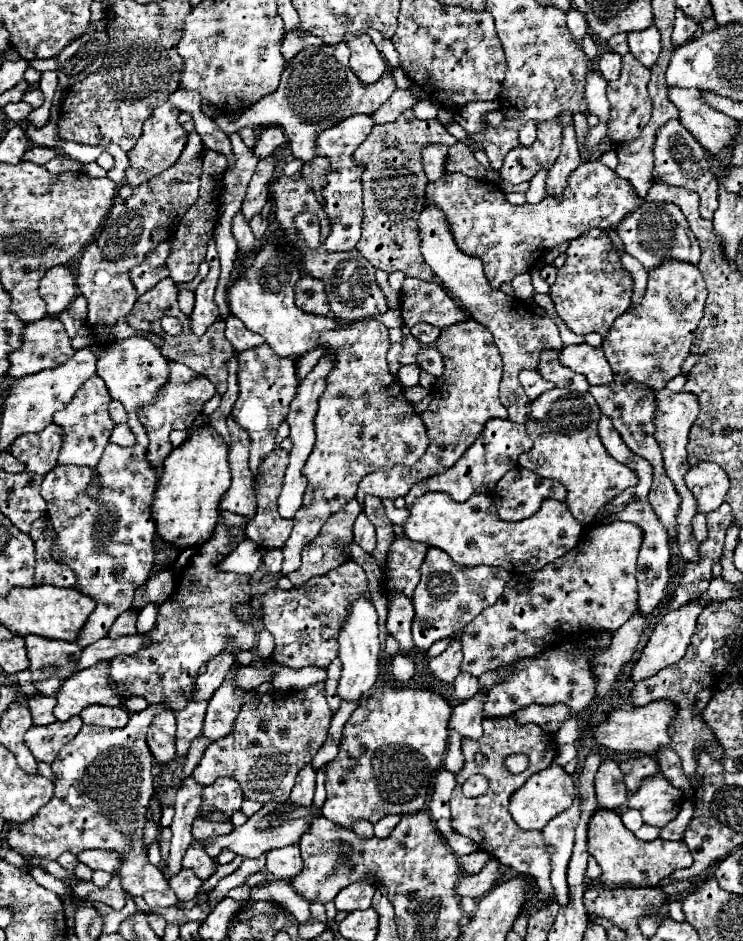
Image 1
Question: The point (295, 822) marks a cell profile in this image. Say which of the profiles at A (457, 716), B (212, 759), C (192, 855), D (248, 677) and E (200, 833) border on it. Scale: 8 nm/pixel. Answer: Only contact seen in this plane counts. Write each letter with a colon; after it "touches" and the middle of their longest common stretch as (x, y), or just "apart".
A: apart
B: touches (276, 801)
C: touches (207, 852)
D: apart
E: touches (219, 835)

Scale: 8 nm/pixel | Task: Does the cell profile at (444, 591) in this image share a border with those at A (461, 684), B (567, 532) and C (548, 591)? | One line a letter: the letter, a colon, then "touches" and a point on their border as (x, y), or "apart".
A: apart
B: touches (469, 566)
C: touches (486, 607)

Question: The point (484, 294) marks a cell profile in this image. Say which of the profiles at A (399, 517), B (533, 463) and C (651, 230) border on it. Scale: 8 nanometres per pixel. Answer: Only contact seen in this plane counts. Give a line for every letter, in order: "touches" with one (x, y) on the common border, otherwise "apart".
A: apart
B: touches (529, 412)
C: apart

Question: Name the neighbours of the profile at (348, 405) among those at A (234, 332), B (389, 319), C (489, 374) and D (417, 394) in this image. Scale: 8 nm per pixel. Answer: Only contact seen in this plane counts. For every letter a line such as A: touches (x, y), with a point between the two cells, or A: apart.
A: touches (247, 327)
B: touches (382, 322)
C: touches (399, 465)
D: touches (407, 399)

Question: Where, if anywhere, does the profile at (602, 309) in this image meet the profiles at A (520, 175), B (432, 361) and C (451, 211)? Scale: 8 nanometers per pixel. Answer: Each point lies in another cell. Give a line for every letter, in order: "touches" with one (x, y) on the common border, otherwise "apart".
A: apart
B: apart
C: touches (587, 231)

